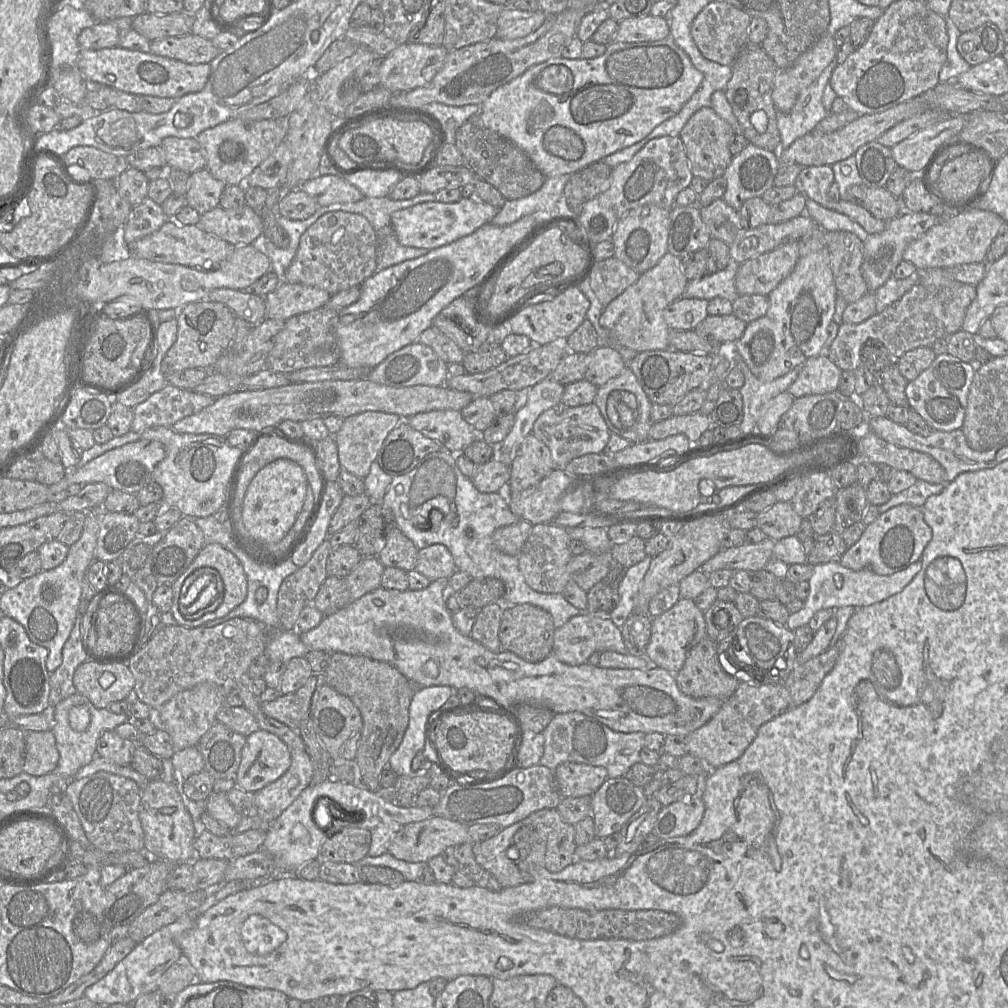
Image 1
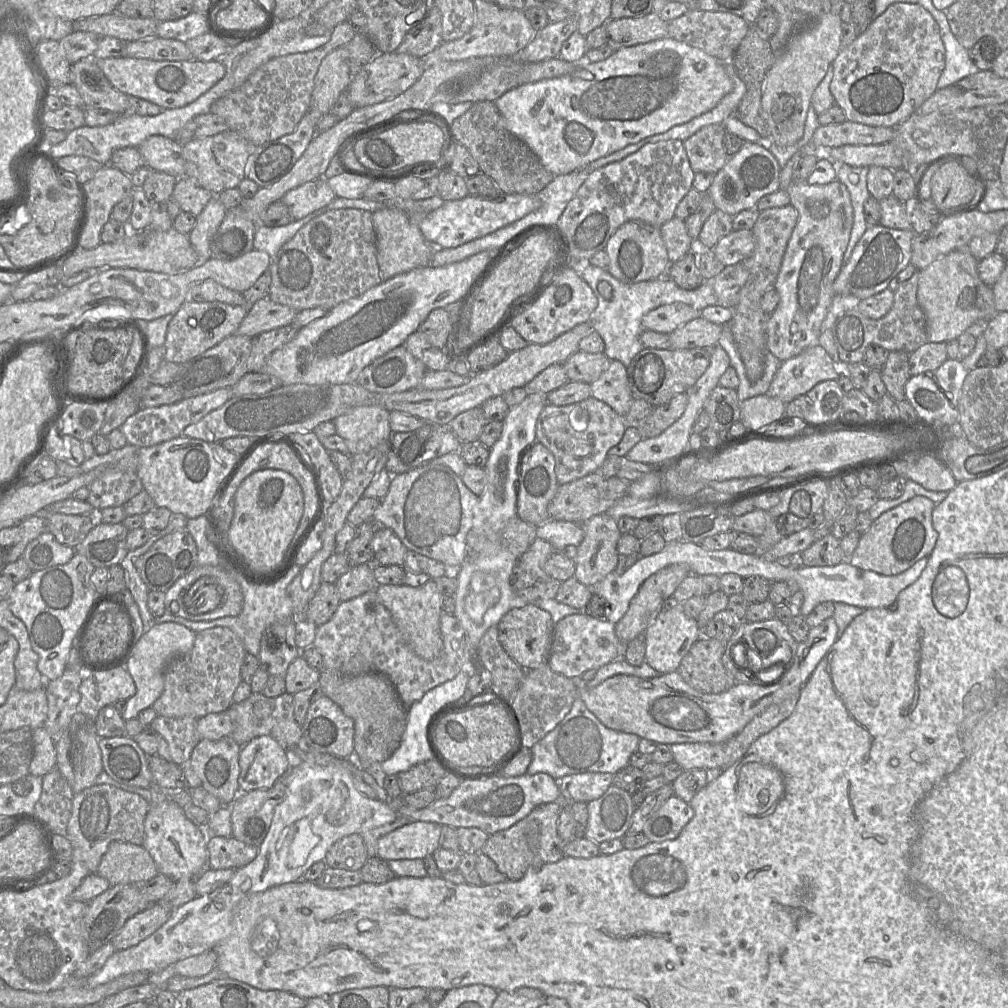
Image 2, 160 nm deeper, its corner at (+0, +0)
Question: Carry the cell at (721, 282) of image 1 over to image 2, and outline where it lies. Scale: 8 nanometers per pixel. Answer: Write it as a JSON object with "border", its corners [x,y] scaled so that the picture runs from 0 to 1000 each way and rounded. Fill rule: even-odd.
{"border":[[[584,260],[579,263],[570,263],[569,266],[571,266],[574,274],[583,281],[593,297],[593,304],[585,313],[583,320],[597,334],[600,341],[600,352],[605,357],[615,358],[620,364],[623,364],[627,356],[639,346],[635,333],[639,328],[637,315],[642,311],[657,303],[670,300],[683,302],[691,309],[696,309],[702,304],[711,303],[711,296],[704,279],[698,279],[690,287],[681,288],[675,286],[662,274],[650,278],[623,282],[610,276],[602,267],[594,266]],[[595,279],[602,279],[606,282],[608,286],[608,296],[606,298],[601,298],[595,292],[593,288],[593,281]]]}

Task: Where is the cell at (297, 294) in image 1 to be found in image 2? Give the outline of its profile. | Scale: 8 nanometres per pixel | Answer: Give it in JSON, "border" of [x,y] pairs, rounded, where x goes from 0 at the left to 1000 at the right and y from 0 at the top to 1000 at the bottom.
{"border":[[[263,295],[246,304],[245,312],[232,331],[251,335],[261,329],[288,322],[295,311]]]}

